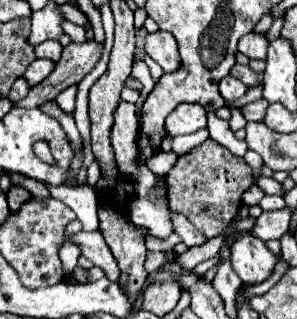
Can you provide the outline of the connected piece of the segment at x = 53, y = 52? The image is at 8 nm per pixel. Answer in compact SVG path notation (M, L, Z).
M46 40L34 48L36 58L50 58L50 60L60 60L62 44L58 40Z

